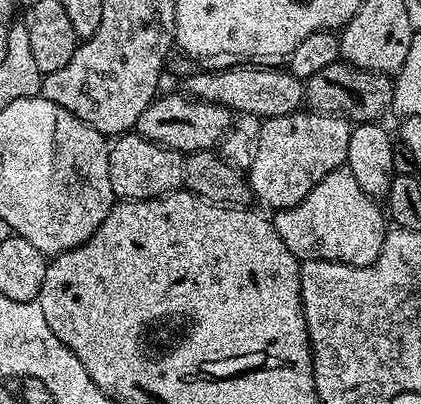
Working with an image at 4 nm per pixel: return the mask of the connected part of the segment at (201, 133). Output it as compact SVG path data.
M179 91L165 93L156 96L151 105L145 107L145 111L141 111L141 119L137 119L134 132L153 143L176 149L184 155L202 149L214 150L222 142L232 123L231 110L213 103L205 103L197 97L189 97Z

